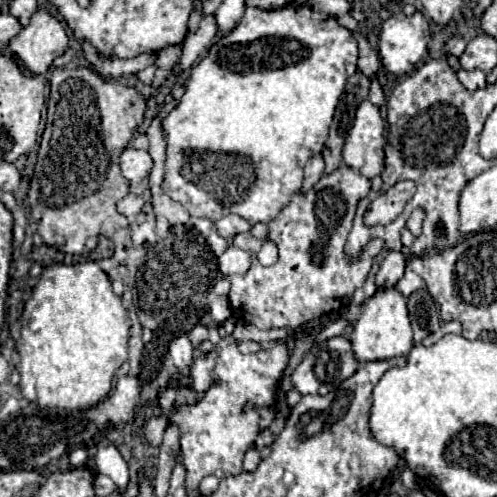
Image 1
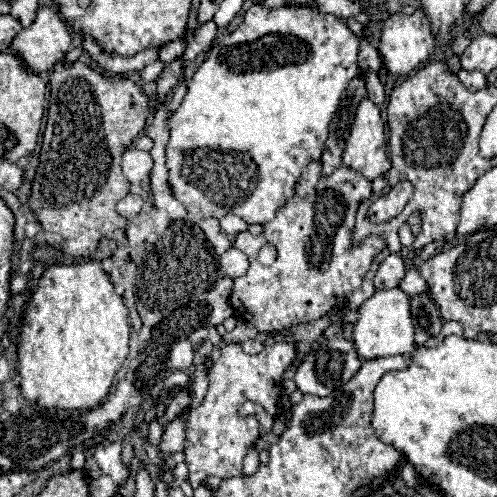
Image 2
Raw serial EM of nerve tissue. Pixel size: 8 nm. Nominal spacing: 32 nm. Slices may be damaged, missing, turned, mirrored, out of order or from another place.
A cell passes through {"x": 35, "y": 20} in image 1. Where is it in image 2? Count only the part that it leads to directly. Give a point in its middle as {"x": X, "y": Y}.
{"x": 45, "y": 44}

